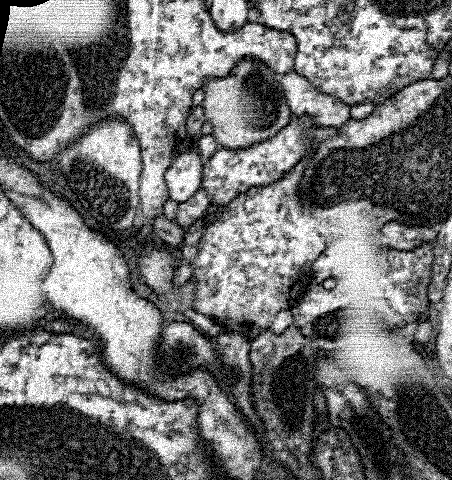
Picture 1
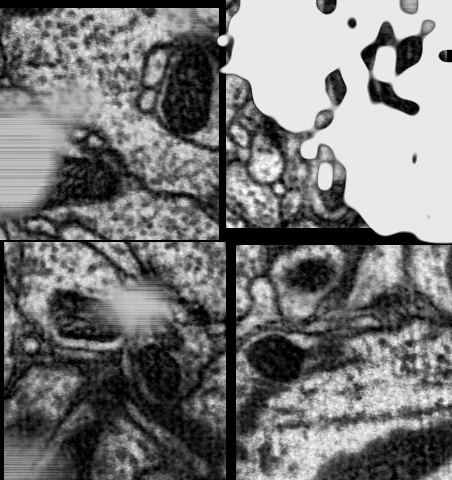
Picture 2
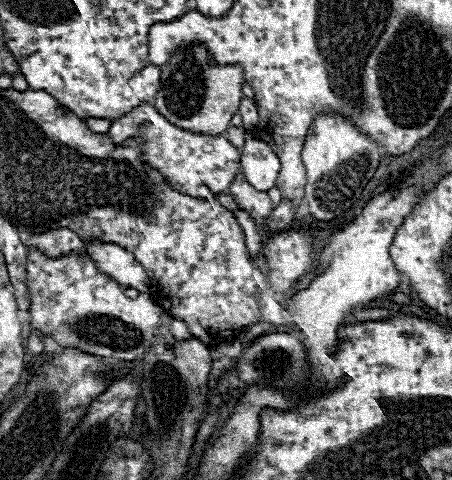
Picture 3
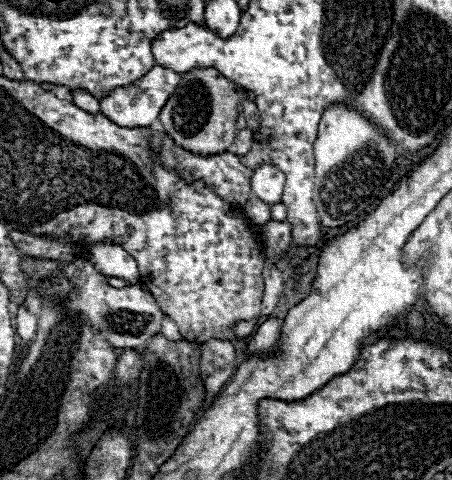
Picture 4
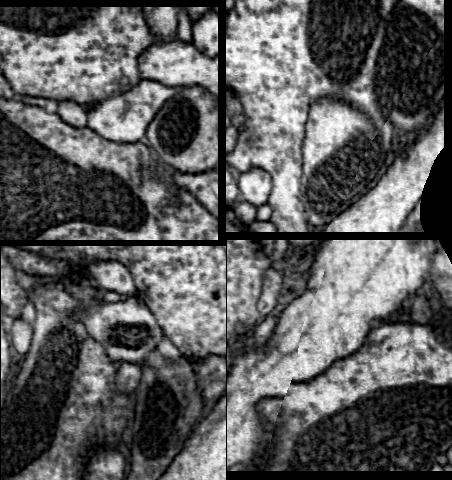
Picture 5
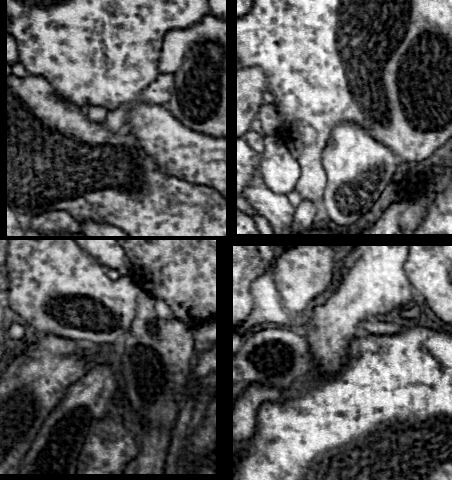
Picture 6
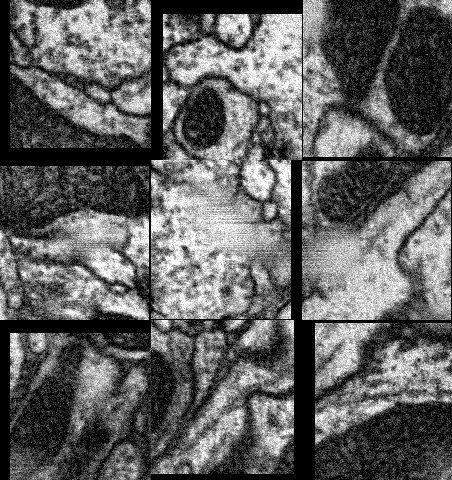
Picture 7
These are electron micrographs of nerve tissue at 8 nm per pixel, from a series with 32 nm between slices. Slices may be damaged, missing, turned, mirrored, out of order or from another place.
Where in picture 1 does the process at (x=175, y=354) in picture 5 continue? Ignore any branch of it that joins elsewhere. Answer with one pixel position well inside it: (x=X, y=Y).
(x=282, y=321)

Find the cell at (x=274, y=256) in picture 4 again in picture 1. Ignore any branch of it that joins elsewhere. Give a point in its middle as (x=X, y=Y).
(x=167, y=232)

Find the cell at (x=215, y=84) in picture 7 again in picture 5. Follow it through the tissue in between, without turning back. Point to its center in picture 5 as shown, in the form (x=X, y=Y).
(x=187, y=133)

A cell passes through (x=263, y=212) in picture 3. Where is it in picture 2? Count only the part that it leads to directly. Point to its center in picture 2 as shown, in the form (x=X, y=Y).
(x=262, y=209)

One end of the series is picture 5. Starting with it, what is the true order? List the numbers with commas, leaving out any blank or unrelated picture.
5, 4, 7, 1, 3, 6, 2

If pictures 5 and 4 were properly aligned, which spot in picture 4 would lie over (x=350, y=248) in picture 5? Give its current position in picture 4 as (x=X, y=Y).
(x=345, y=265)

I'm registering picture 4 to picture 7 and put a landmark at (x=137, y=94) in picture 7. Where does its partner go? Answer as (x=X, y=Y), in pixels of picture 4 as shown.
(x=127, y=106)

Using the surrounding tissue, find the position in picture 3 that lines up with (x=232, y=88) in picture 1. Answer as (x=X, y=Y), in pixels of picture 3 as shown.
(x=211, y=78)

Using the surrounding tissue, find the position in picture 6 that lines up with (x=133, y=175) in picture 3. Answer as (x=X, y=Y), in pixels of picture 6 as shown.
(x=131, y=160)

